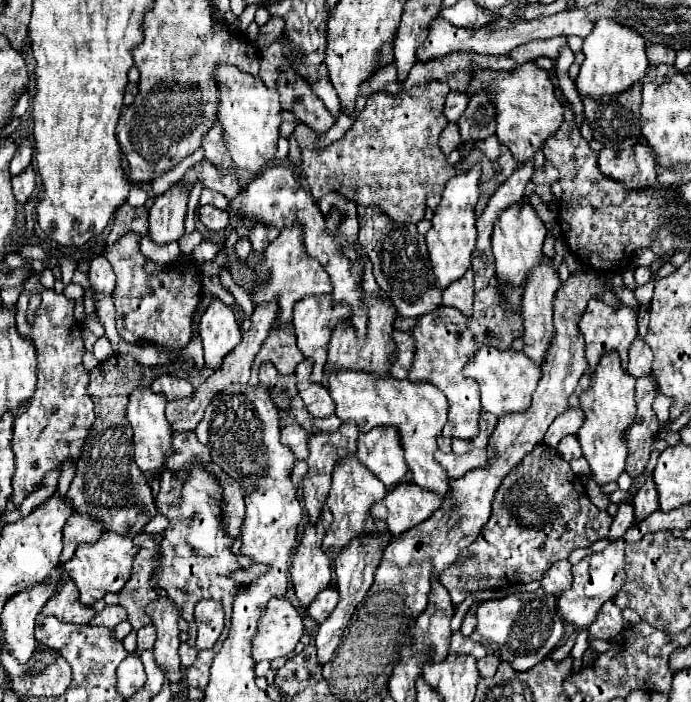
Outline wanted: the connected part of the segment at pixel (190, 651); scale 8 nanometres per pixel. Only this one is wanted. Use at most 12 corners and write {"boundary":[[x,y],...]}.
{"boundary":[[181,643],[179,657],[183,667],[191,667],[197,649]]}

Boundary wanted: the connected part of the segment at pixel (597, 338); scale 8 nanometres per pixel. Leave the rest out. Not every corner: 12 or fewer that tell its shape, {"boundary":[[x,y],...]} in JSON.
{"boundary":[[591,299],[579,327],[587,373],[609,351],[623,369],[637,337],[637,317],[625,305]]}

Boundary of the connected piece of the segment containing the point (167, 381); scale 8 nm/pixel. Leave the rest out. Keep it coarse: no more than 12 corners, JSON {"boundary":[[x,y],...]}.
{"boundary":[[159,375],[151,389],[169,401],[195,393],[189,381],[173,375]]}

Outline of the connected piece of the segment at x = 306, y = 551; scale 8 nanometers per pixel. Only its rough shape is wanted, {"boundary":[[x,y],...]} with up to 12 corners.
{"boundary":[[307,523],[289,569],[295,595],[309,607],[331,583],[321,551],[325,529]]}

